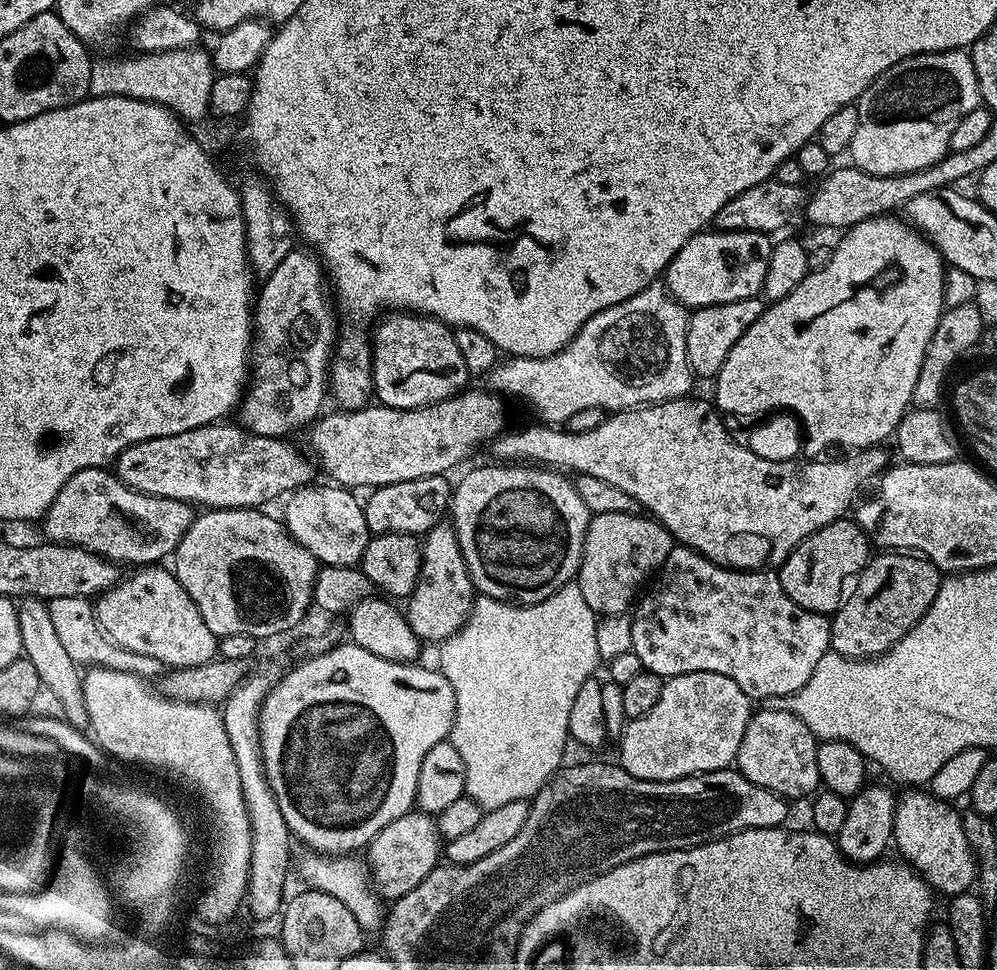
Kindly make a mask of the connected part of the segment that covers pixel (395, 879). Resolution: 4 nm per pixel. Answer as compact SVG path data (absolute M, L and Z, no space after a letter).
M413 810L394 818L390 826L380 831L367 845L366 863L370 869L372 883L379 895L395 902L405 896L418 882L425 880L442 860L442 837L437 824L429 813Z

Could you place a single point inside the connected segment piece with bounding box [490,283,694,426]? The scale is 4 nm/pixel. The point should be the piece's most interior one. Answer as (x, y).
(631, 355)

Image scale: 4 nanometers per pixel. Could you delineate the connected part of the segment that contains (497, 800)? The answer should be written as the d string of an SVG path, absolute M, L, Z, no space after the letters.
M576 582L564 584L554 594L550 594L537 604L509 604L489 596L477 595L468 620L450 639L439 645L440 664L438 663L438 670L444 675L446 682L450 682L450 686L454 690L454 706L456 707L450 739L452 745L458 750L458 754L462 754L462 766L466 770L464 791L470 799L478 802L480 809L487 810L506 806L506 802L531 801L532 797L537 796L548 785L548 781L561 771L562 765L565 763L565 761L563 762L564 751L567 750L568 744L570 745L568 732L570 706L574 704L574 698L577 697L582 684L587 679L595 677L598 672L596 667L601 667L602 664L598 652L597 621L598 613L590 610L590 606L586 606L586 598L582 598L582 590L579 583Z

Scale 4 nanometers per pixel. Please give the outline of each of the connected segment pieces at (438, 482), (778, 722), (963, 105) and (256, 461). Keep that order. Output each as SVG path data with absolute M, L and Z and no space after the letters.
M447 475L414 478L410 482L394 482L371 489L367 493L368 500L363 501L369 533L372 536L410 534L417 538L423 537L434 525L441 523L449 511L453 485L450 480L448 484L448 479Z
M764 706L762 710L753 711L750 722L746 726L746 734L742 734L742 746L738 746L738 754L734 761L735 767L750 782L762 786L773 792L775 796L793 798L792 796L808 796L821 787L820 775L818 774L818 750L817 739L813 732L794 714L786 710L774 710Z
M964 50L951 52L924 52L920 56L907 56L902 62L890 66L860 95L855 106L858 110L858 131L850 149L851 163L870 174L906 174L934 166L950 151L950 134L970 110L981 107L978 78L974 74L971 55Z
M217 422L198 426L189 432L173 436L150 438L141 444L130 446L120 453L114 461L114 474L126 486L138 490L142 494L150 494L160 498L184 500L193 506L203 506L208 510L218 508L260 508L267 500L275 496L283 497L297 488L313 483L318 468L311 455L299 452L287 439L278 436L259 436L249 432L239 423Z

